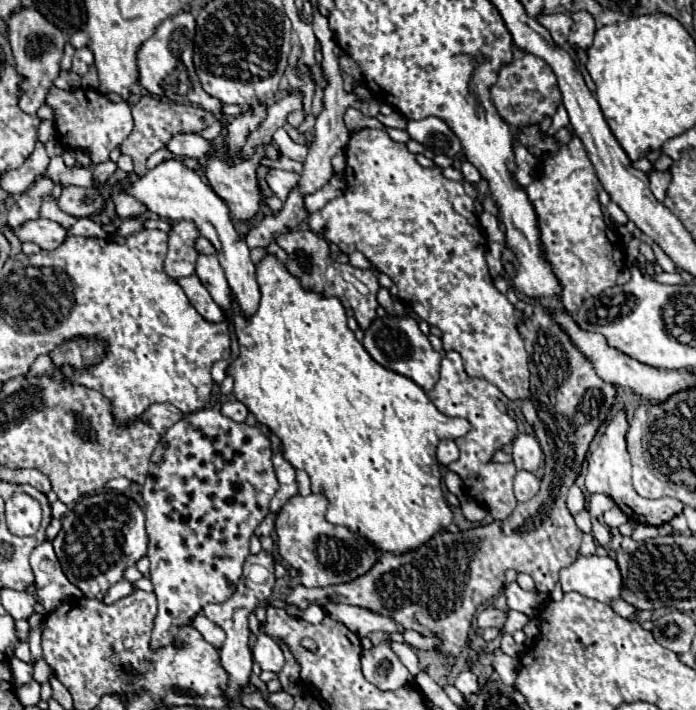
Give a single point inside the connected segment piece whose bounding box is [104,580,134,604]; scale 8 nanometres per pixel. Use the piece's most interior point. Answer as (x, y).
(120, 589)

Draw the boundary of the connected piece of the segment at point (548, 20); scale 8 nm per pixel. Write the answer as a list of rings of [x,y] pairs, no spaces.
[[[554,12],[554,14],[540,14],[536,18],[544,28],[550,30],[554,42],[558,46],[564,46],[566,40],[568,40],[568,34],[570,34],[570,28],[572,28],[572,18],[568,14],[560,14],[560,12]]]

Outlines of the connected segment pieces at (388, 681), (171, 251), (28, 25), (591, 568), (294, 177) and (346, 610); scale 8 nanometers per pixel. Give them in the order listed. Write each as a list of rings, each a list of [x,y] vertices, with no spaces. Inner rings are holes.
[[[388,642],[374,646],[362,654],[364,678],[380,690],[398,690],[412,684],[412,674],[390,650]]]
[[[172,222],[172,230],[168,232],[168,254],[164,260],[164,270],[170,278],[182,278],[194,274],[194,262],[198,252],[194,250],[194,240],[198,238],[198,228],[188,222]]]
[[[22,8],[8,18],[8,38],[16,58],[16,70],[22,74],[22,98],[20,106],[26,114],[36,114],[36,110],[46,102],[46,96],[60,74],[60,60],[66,46],[66,36],[52,22],[48,22],[36,8]]]
[[[578,556],[576,562],[560,570],[560,586],[562,592],[578,592],[608,604],[620,598],[622,576],[610,556]]]
[[[268,168],[266,182],[270,190],[284,202],[288,198],[288,192],[298,184],[298,174],[296,172],[286,172],[278,168]]]
[[[328,602],[326,612],[338,622],[342,622],[346,628],[354,630],[360,636],[366,636],[370,632],[382,630],[382,632],[398,632],[398,624],[390,618],[382,618],[380,614],[370,614],[370,610],[362,610],[358,606],[342,606]]]

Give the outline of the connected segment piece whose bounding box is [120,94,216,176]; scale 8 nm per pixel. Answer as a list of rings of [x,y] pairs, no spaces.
[[[144,94],[136,104],[132,106],[132,116],[134,116],[134,130],[130,136],[122,142],[122,152],[130,154],[134,160],[134,174],[144,176],[146,170],[146,160],[160,148],[164,148],[172,136],[176,134],[196,134],[204,128],[208,128],[216,118],[214,114],[202,110],[200,106],[192,104],[166,104],[160,100],[154,100],[150,94]]]

